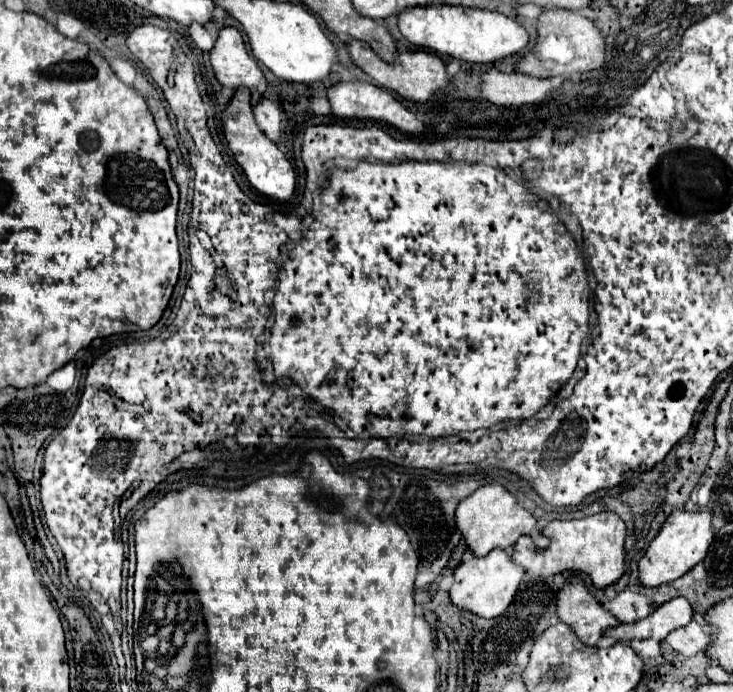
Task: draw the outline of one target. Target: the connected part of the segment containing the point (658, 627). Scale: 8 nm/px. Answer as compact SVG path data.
M675 597L649 617L635 623L621 623L617 627L605 629L607 637L615 637L617 641L633 641L633 639L659 639L663 641L673 629L685 627L693 619L693 607L685 597Z

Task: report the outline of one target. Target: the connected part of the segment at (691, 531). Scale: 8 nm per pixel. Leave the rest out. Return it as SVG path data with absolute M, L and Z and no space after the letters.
M711 507L705 509L677 509L673 511L667 521L663 523L659 535L651 541L649 549L639 561L639 581L645 587L659 587L661 583L671 583L683 577L693 565L703 561L707 549L713 541L715 529L711 525L713 511Z

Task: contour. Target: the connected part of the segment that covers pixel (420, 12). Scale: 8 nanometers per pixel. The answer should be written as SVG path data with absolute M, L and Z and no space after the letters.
M429 5L413 7L399 13L399 31L403 37L443 59L461 59L467 63L491 63L511 57L527 47L529 33L515 19L487 9Z

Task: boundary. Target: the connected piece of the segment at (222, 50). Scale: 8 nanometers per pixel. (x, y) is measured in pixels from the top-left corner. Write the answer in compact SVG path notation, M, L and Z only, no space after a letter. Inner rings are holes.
M223 27L219 31L217 43L211 49L211 65L223 87L247 87L251 91L253 105L263 99L267 79L235 27Z

